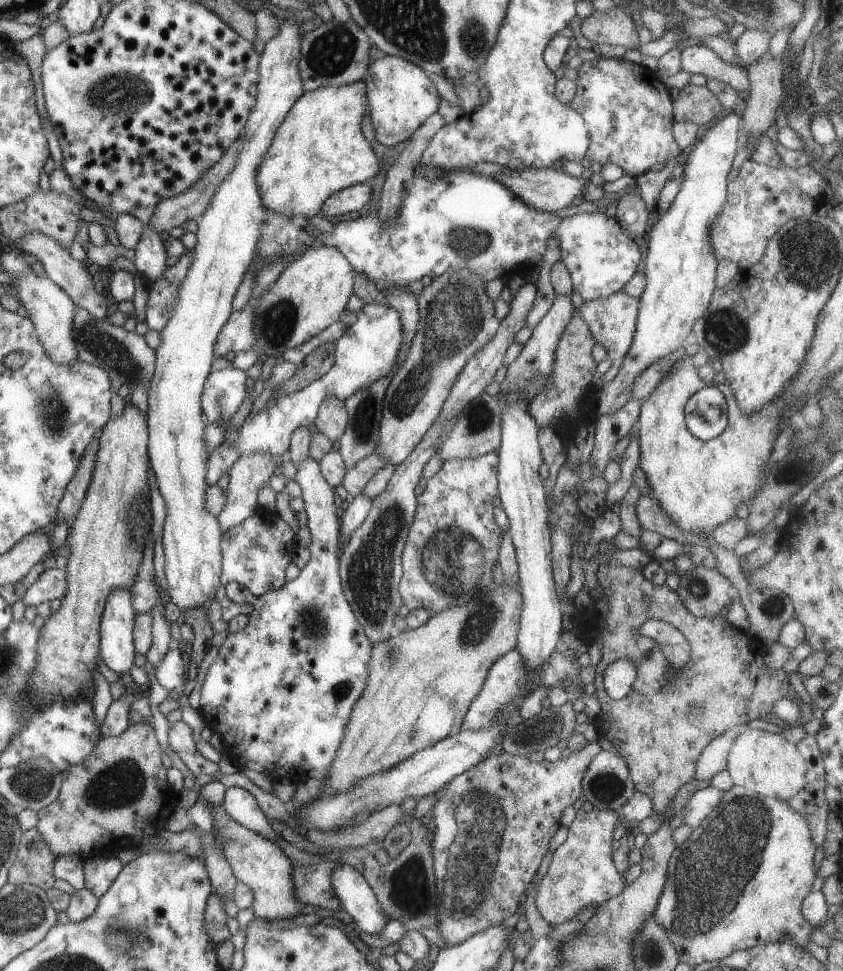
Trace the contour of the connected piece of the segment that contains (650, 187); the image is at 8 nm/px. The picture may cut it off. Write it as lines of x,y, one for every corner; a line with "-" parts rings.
672,158
667,160
664,168
658,172
642,173
634,178
635,186
638,187
640,192
641,201
645,204
645,208
650,213
652,220
655,224
659,218
655,210
657,205
657,196
661,191
665,181
669,179
671,172
676,166
679,158

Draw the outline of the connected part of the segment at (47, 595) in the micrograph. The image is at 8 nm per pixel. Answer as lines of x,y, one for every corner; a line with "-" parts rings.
64,569
45,570
26,588
21,600
25,606
38,605
44,600
61,600
66,591
66,572

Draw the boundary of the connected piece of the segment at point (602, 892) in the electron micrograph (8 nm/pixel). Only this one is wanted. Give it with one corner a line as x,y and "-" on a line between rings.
593,807
589,812
577,809
575,818
567,827
567,835
562,844
552,852
551,860
547,866
547,871
543,874
535,895
535,906
541,918
549,925
553,926
565,922
569,914
579,912
584,906
594,904
596,908
605,902
609,897
615,896
624,887
624,880
621,874
616,871
612,861
611,832
619,816
614,810
598,809

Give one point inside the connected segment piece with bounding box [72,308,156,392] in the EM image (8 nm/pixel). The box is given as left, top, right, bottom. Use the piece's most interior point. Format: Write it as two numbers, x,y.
124,356

